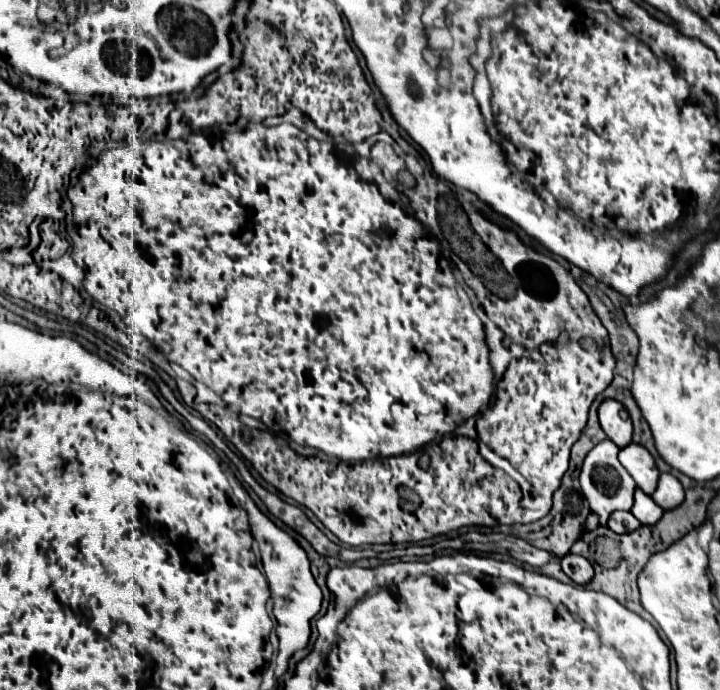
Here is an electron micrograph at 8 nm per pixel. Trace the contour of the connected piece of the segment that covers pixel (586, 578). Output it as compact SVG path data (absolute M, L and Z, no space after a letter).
M566 554L562 556L560 560L560 566L564 570L564 574L574 580L576 584L588 584L594 576L594 570L590 566L590 562L582 556L576 556L576 554Z

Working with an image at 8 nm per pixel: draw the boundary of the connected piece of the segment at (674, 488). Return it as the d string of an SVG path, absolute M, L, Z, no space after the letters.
M670 472L660 474L658 488L656 488L656 492L652 494L652 500L654 500L658 506L662 506L664 510L676 508L676 506L684 500L684 488L682 488L680 480L678 480L676 476L672 476Z

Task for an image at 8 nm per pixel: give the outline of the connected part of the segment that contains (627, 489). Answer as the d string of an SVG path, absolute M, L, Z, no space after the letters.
M604 440L604 442L596 444L596 446L586 454L584 464L582 464L582 472L580 472L582 494L588 498L590 510L600 516L602 526L606 526L606 520L608 520L608 516L610 516L614 510L630 510L630 508L632 508L632 496L634 496L636 482L634 482L632 476L626 472L626 468L620 464L618 452L620 452L620 448L618 448L612 440Z

